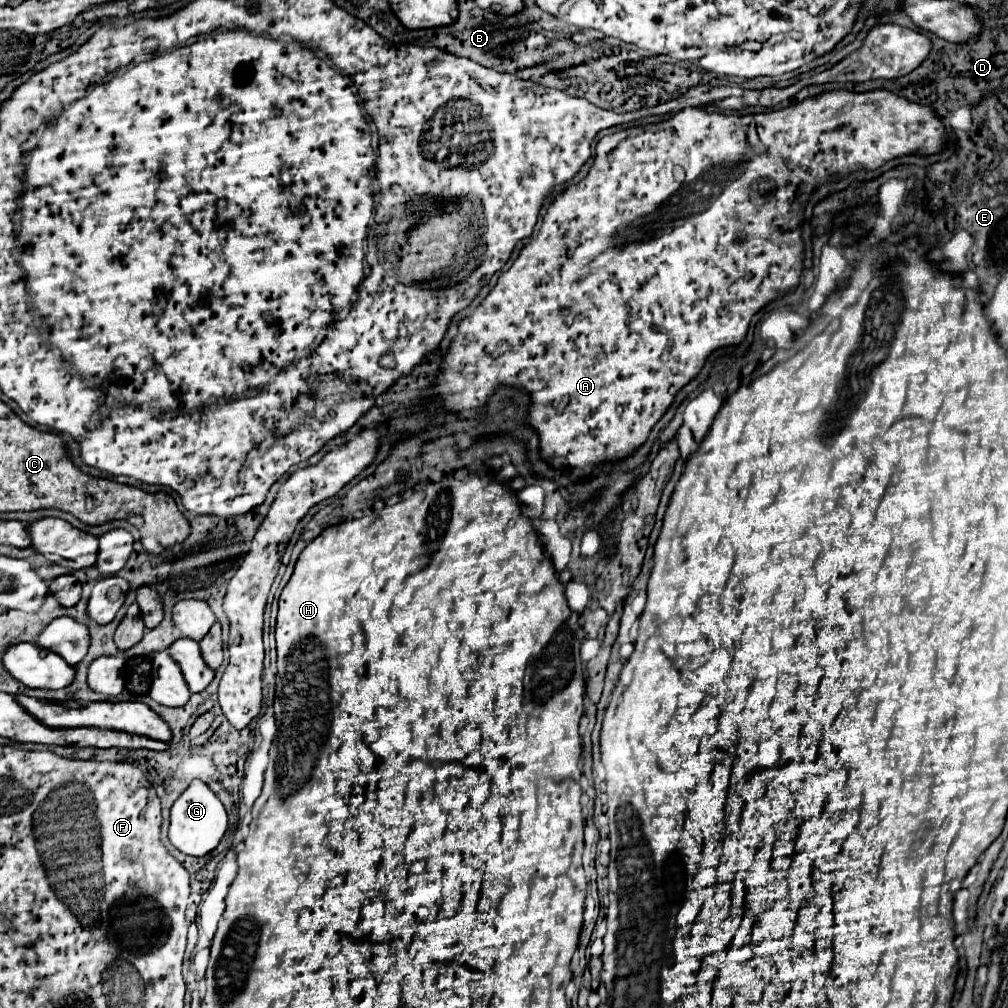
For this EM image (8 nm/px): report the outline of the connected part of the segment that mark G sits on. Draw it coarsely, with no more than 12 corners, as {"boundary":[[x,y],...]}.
{"boundary":[[200,779],[172,805],[170,835],[194,857],[218,847],[228,815]]}

